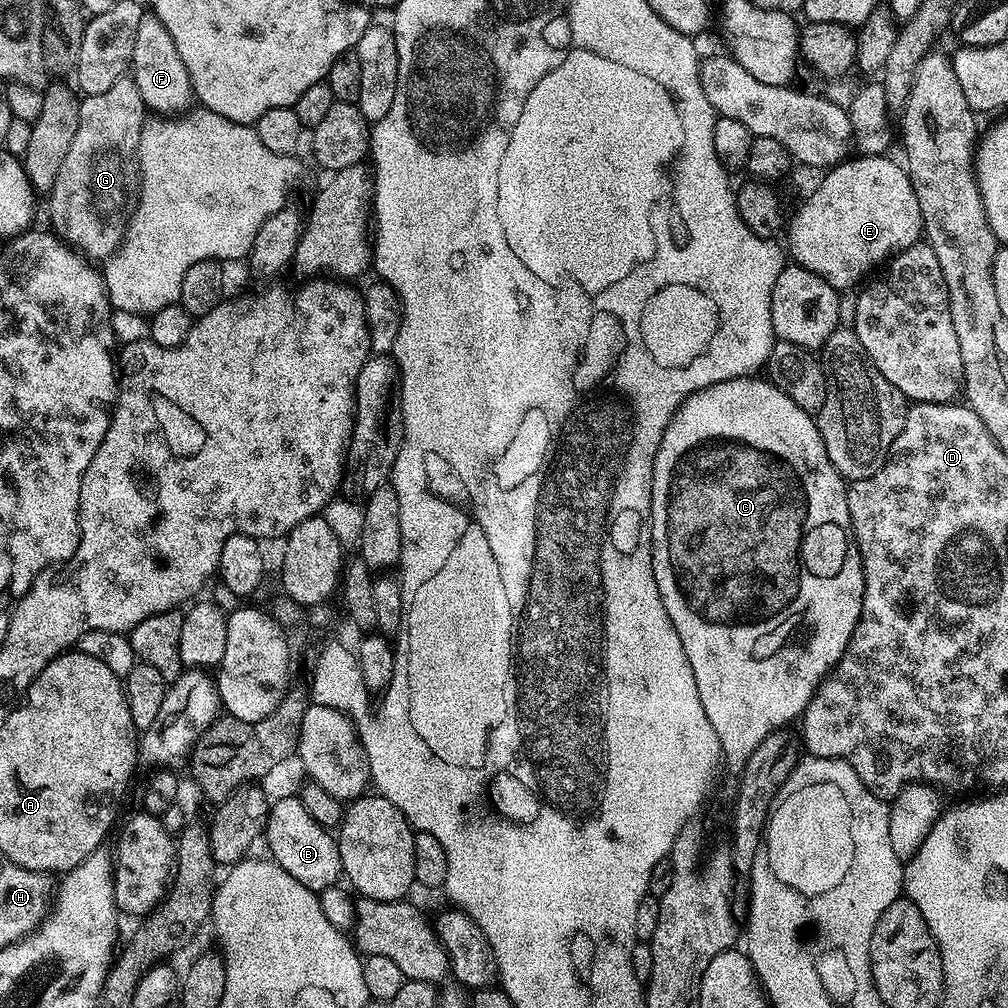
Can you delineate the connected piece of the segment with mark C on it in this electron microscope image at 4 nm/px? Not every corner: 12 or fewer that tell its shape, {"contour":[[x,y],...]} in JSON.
{"contour":[[771,380],[690,394],[652,569],[723,761],[860,620],[846,481]]}

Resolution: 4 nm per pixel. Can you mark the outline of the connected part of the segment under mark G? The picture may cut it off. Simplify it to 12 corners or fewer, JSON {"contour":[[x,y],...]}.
{"contour":[[131,75],[80,101],[46,200],[93,262],[123,239],[146,109]]}

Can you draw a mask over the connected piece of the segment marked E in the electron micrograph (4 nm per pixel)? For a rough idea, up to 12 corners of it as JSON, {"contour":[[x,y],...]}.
{"contour":[[888,154],[829,167],[787,255],[855,289],[924,227]]}

